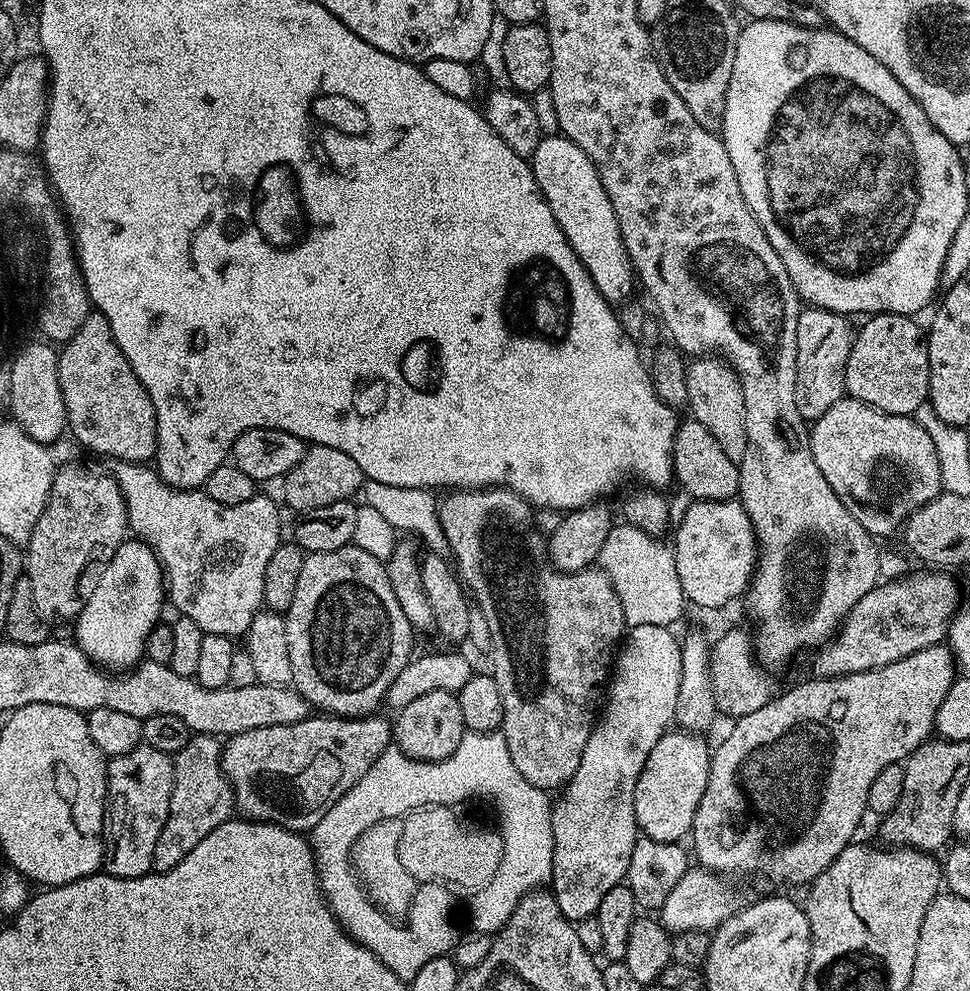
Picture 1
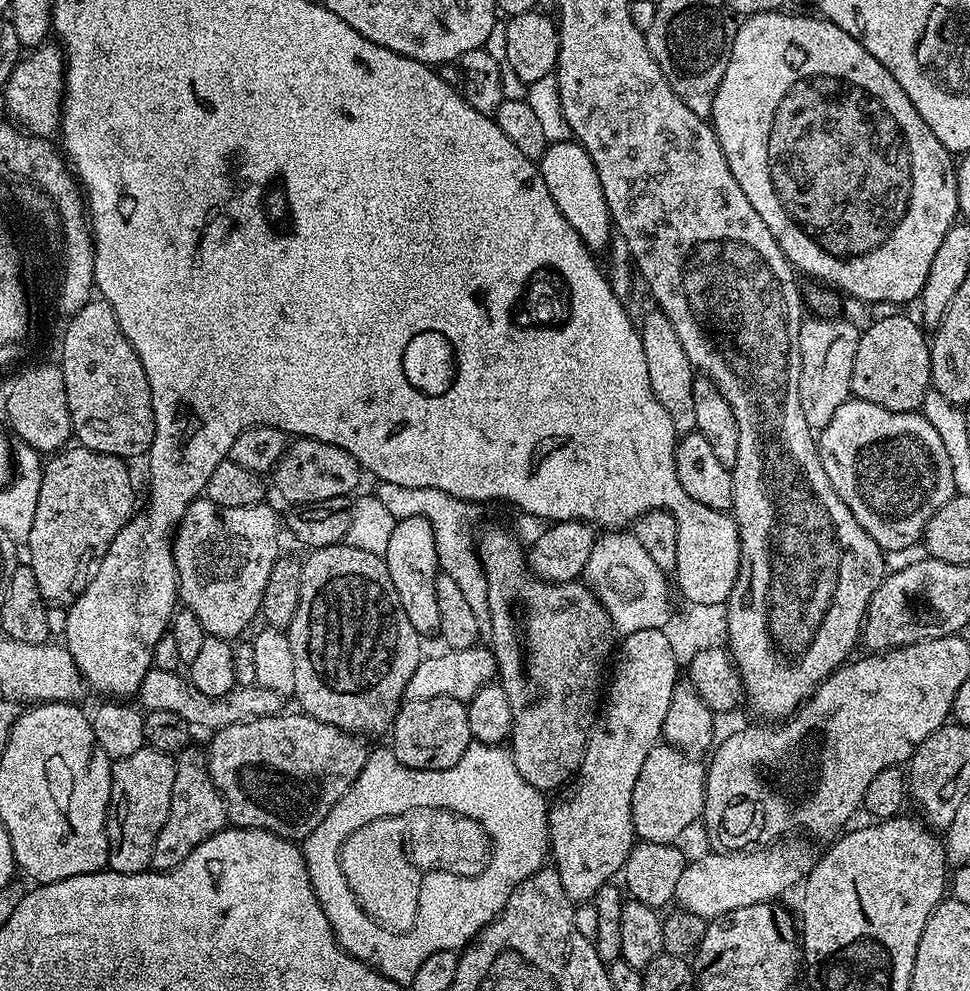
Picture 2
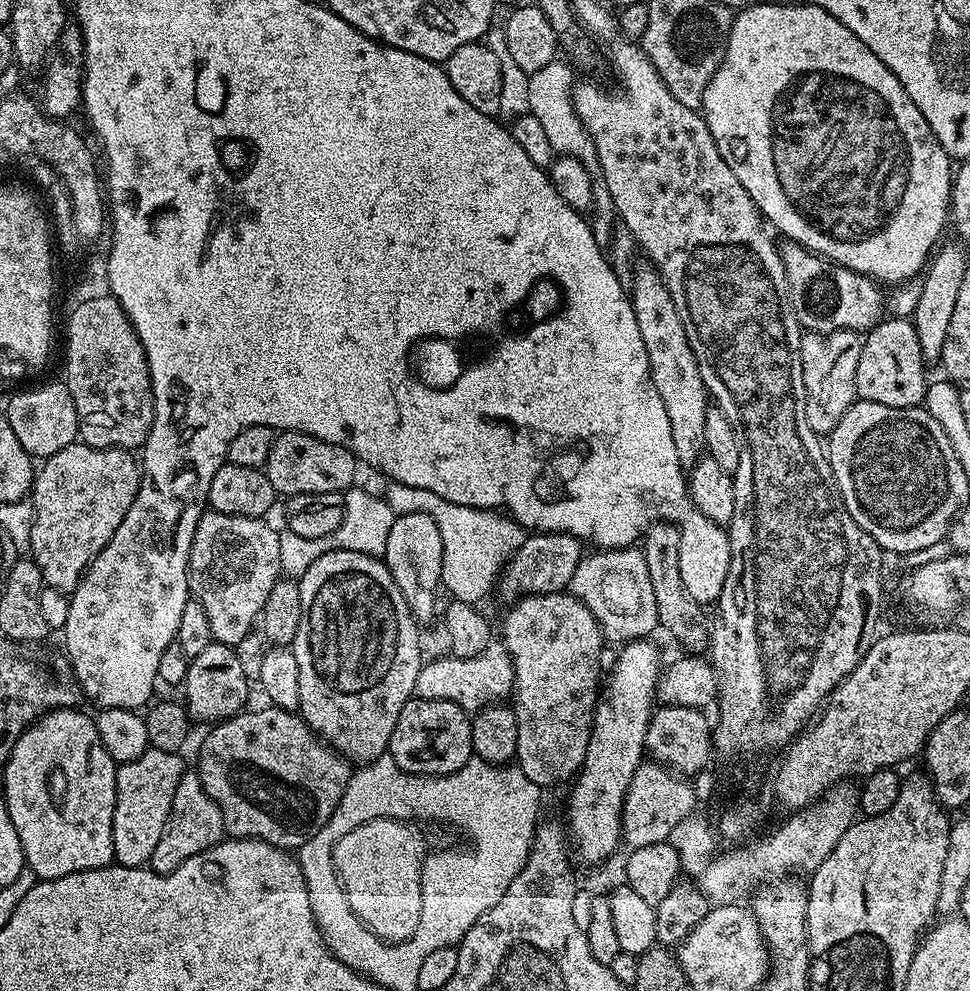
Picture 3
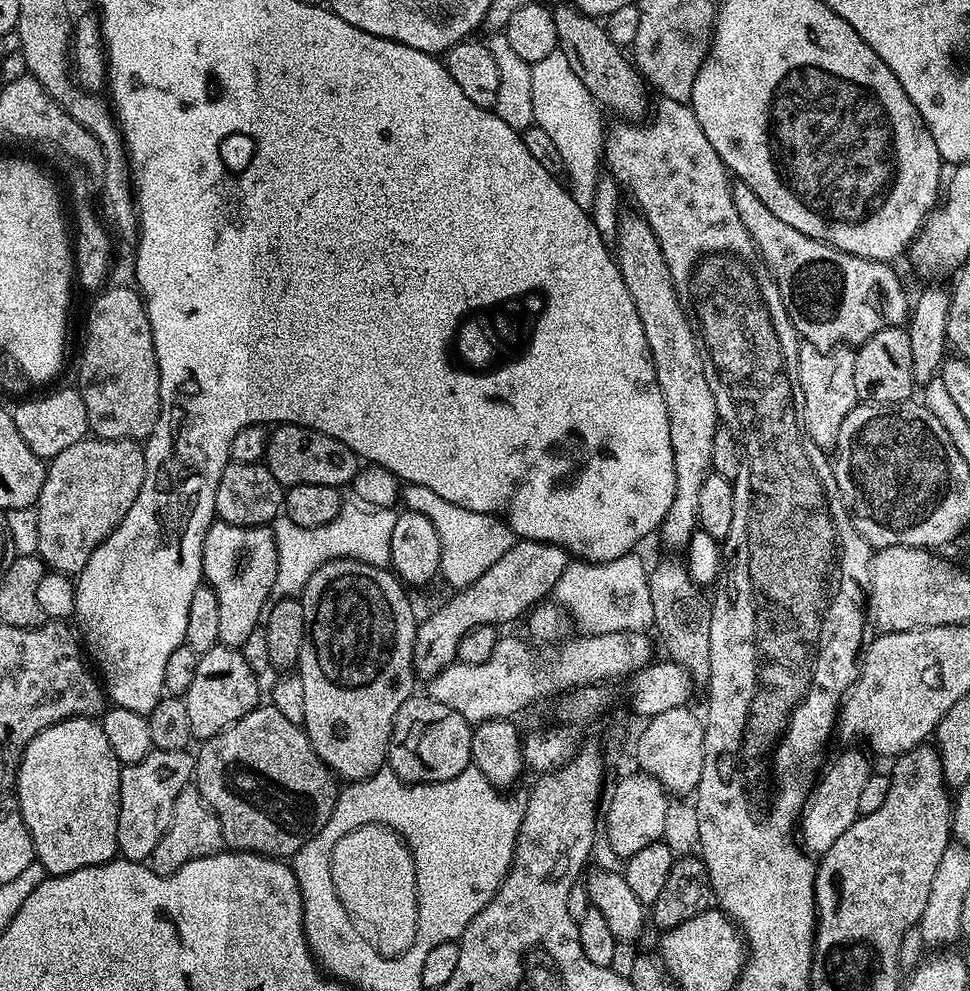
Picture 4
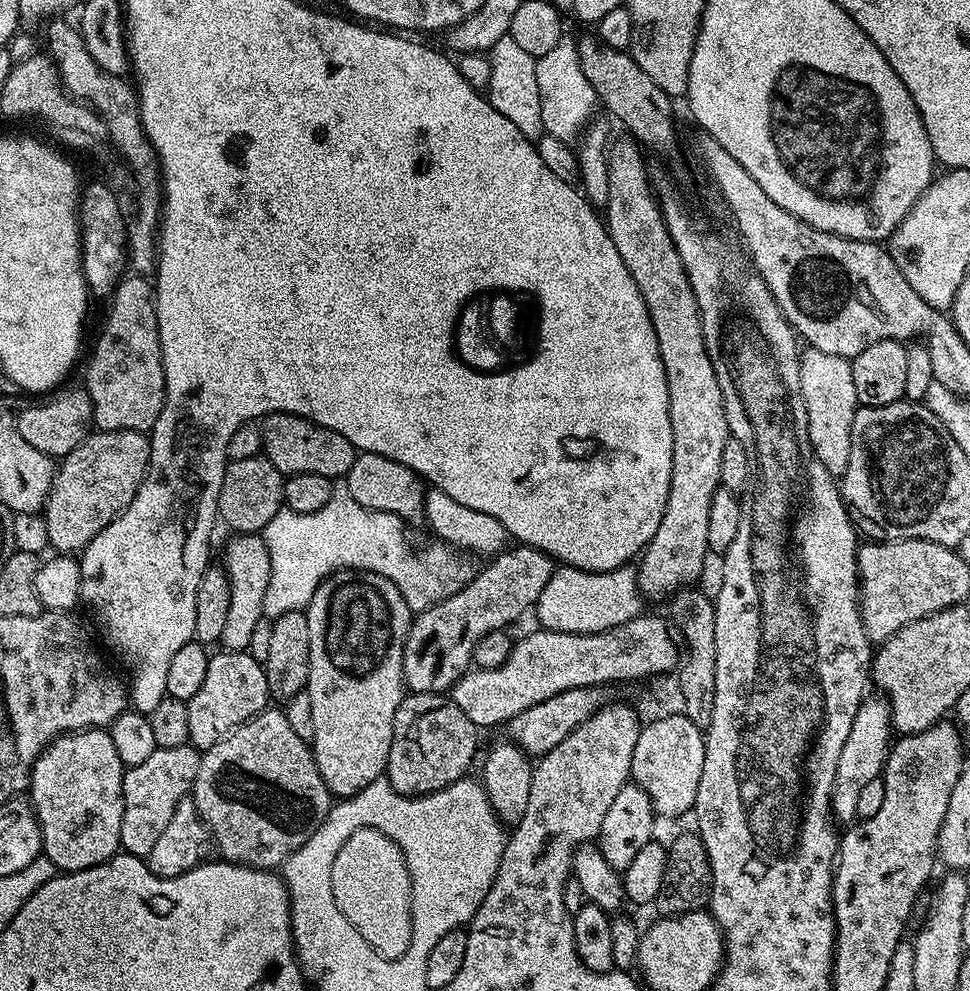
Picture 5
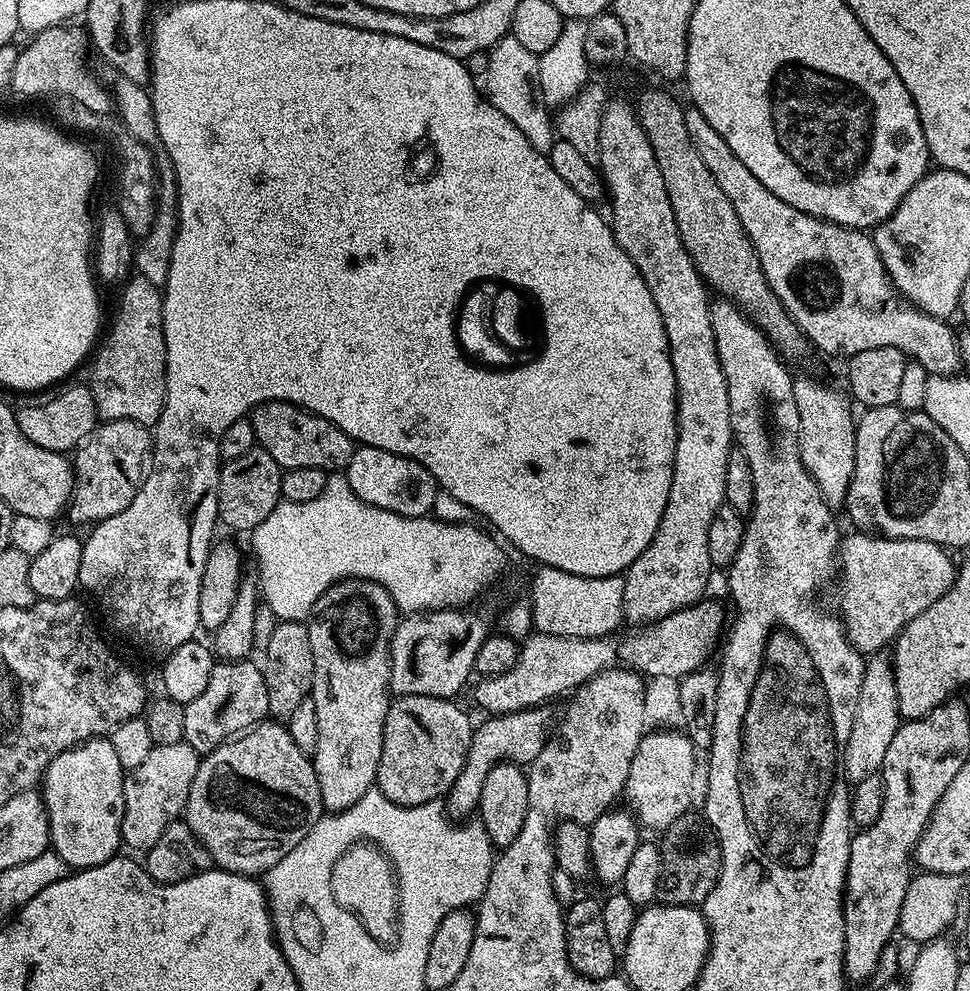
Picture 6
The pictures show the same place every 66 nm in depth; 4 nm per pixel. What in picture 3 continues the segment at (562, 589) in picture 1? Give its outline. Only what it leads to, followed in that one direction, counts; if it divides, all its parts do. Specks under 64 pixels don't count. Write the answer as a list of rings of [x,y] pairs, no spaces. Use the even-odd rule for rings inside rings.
[[[571,591],[551,592],[550,594],[538,594],[537,596],[521,596],[515,601],[516,604],[504,616],[504,636],[502,642],[507,646],[512,659],[512,665],[516,671],[516,686],[514,689],[514,707],[518,718],[518,750],[516,751],[515,763],[530,778],[530,782],[540,785],[541,789],[548,790],[551,784],[560,784],[563,780],[571,781],[584,767],[586,758],[586,746],[590,742],[592,733],[592,714],[596,711],[598,693],[602,688],[602,676],[600,680],[600,651],[606,647],[600,623],[590,614],[588,607],[579,598],[572,595]]]

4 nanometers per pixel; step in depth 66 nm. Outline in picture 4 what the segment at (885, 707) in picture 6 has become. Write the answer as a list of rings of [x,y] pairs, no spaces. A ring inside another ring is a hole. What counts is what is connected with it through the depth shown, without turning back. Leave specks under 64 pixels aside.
[[[844,752],[827,768],[828,765],[815,783],[813,793],[804,805],[798,821],[799,839],[812,854],[828,852],[830,846],[834,846],[834,842],[838,842],[838,838],[842,838],[842,834],[846,834],[846,830],[850,830],[850,826],[854,826],[854,822],[860,819],[858,801],[862,799],[862,789],[866,782],[870,782],[874,774],[871,762],[860,752]]]

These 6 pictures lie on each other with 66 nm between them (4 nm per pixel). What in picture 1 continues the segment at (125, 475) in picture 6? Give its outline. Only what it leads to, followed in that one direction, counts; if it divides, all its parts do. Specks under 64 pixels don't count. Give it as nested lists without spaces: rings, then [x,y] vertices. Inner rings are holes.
[[[80,464],[61,467],[57,471],[56,483],[52,486],[46,506],[26,545],[26,579],[34,590],[34,606],[38,614],[49,622],[75,621],[86,606],[90,594],[94,594],[94,586],[98,586],[102,570],[106,570],[110,558],[114,558],[118,546],[124,544],[129,532],[124,495],[111,474],[107,471],[99,472],[96,468],[83,468]]]

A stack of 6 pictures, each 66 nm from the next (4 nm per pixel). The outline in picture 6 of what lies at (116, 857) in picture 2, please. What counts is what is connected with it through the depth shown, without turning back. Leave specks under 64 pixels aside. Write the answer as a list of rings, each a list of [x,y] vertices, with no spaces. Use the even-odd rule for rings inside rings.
[[[183,742],[174,746],[154,746],[149,756],[139,766],[127,769],[124,777],[124,813],[122,814],[122,826],[120,838],[125,845],[139,850],[147,850],[154,847],[158,838],[174,821],[181,819],[184,807],[190,794],[190,786],[194,782],[194,774],[198,774],[202,756]]]

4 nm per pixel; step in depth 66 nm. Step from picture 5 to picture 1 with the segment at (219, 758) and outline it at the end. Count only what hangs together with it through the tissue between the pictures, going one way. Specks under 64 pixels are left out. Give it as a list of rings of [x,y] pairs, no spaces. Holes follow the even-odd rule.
[[[310,714],[302,722],[282,726],[262,726],[258,730],[246,730],[237,736],[227,737],[222,748],[222,763],[226,778],[232,783],[236,799],[235,811],[246,820],[260,820],[263,824],[277,824],[291,832],[311,833],[322,817],[394,740],[394,724],[383,720],[380,714],[345,718],[331,714]]]

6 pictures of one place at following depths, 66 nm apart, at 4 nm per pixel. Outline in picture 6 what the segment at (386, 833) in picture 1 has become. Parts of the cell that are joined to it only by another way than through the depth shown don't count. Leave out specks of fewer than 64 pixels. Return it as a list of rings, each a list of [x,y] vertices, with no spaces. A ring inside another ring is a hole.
[[[361,842],[345,851],[331,872],[331,892],[340,905],[355,913],[372,937],[381,942],[395,939],[398,932],[399,887],[391,861],[375,845]]]

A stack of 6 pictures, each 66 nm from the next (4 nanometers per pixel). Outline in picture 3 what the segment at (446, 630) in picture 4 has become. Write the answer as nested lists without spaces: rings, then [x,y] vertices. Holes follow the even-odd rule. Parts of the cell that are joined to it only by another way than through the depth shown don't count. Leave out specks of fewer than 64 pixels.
[[[565,532],[529,534],[526,542],[518,546],[508,561],[498,581],[499,591],[504,591],[511,598],[565,591],[572,583],[574,570],[578,570],[578,562],[586,555],[585,549],[580,548],[583,548],[581,540]]]

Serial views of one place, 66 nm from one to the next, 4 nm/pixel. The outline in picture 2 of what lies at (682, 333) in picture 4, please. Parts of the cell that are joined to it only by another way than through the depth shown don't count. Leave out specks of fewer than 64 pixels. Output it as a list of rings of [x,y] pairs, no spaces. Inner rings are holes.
[[[659,310],[645,311],[643,319],[639,321],[638,331],[642,338],[642,350],[646,350],[646,371],[650,373],[650,390],[654,390],[654,398],[658,398],[666,414],[670,414],[670,422],[674,422],[677,434],[696,431],[694,382],[698,376],[690,358],[686,358],[686,350],[682,350],[682,342],[670,324],[670,318]]]

